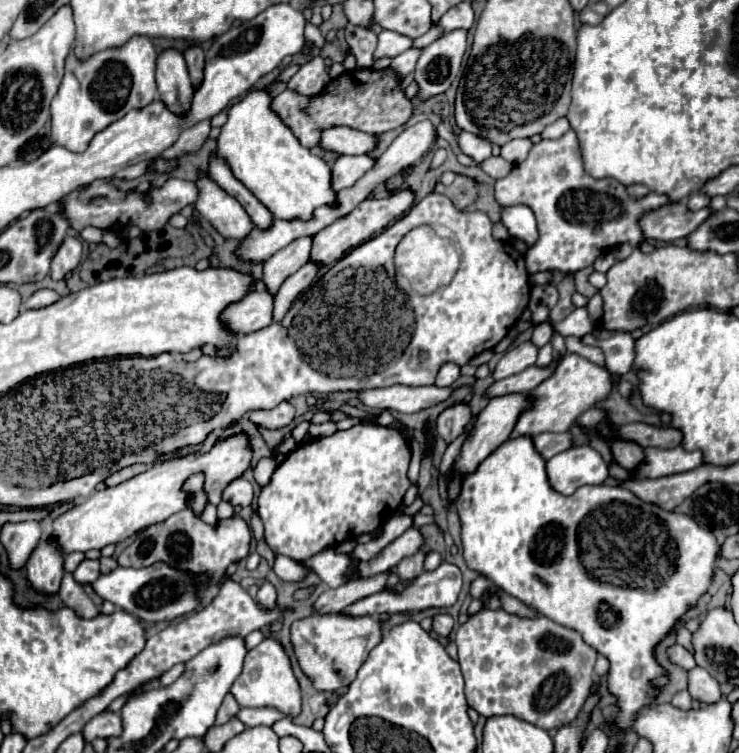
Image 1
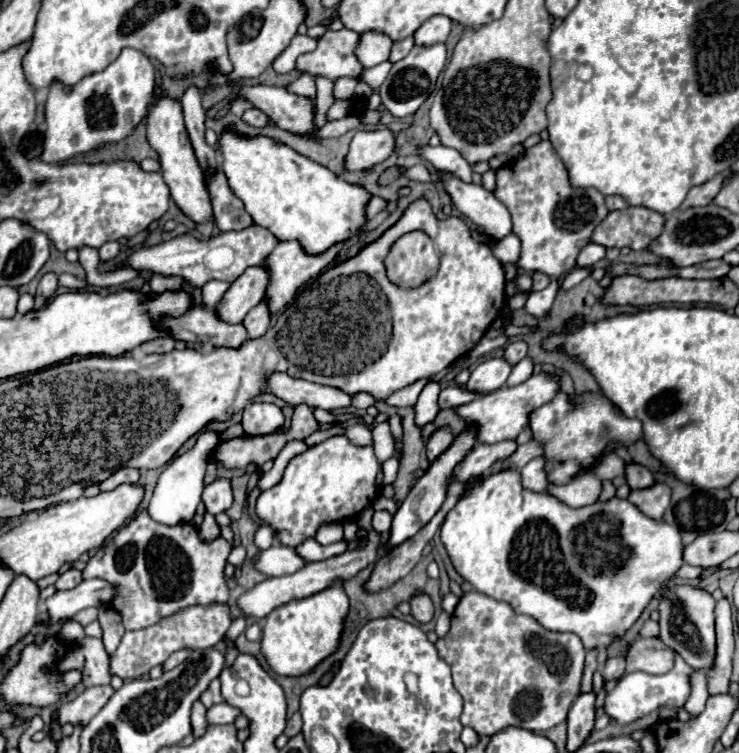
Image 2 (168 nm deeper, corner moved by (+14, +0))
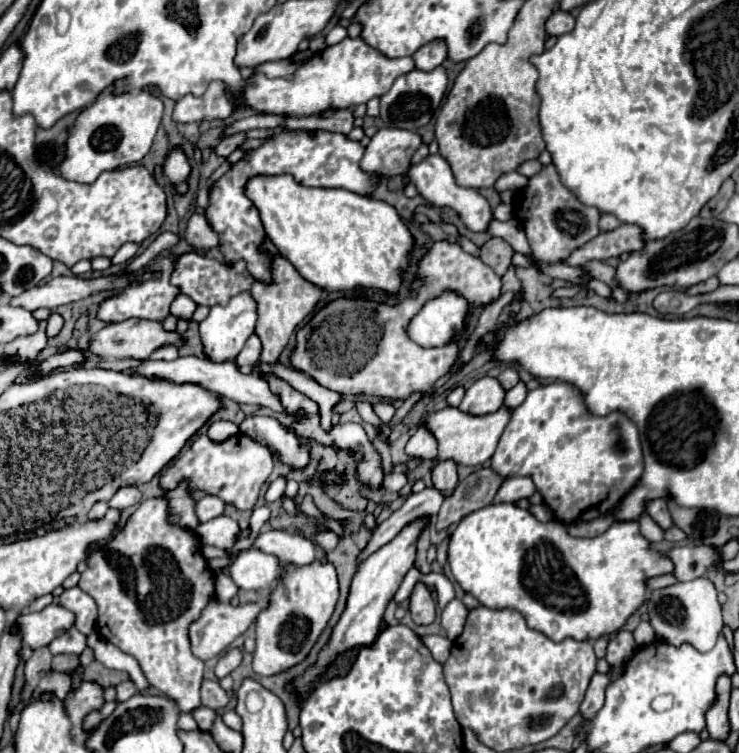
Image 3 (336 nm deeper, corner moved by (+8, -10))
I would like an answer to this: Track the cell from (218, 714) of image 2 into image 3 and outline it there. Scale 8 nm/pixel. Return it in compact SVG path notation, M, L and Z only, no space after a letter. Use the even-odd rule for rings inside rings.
M198 707L198 709L192 713L192 717L196 719L196 723L198 723L198 727L200 727L202 731L210 731L210 729L214 727L214 721L216 721L218 713L212 711L212 709L208 709L208 707Z

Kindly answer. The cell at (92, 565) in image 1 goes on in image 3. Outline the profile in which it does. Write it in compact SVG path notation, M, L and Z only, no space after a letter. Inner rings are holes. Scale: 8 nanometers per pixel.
M72 587L72 589L64 589L64 593L60 595L60 605L74 611L76 613L76 623L74 627L84 633L90 635L96 631L96 603L90 595L86 595L80 587Z

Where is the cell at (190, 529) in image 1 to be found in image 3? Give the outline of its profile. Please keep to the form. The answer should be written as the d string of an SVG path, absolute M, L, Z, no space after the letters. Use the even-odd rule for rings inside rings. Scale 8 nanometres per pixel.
M148 499L138 505L128 523L102 547L90 553L88 567L78 587L86 591L98 605L98 633L124 653L138 659L146 679L160 693L172 697L182 713L192 713L200 703L200 685L204 681L204 663L190 651L190 623L202 615L206 603L216 595L216 581L202 555L202 547L192 531L172 527L166 521L168 507L164 499Z

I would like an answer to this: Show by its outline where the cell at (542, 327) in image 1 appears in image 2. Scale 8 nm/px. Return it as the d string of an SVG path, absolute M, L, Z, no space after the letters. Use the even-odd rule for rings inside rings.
M518 341L518 343L510 343L506 349L504 349L504 359L510 363L510 365L516 365L518 361L522 361L526 357L526 343Z

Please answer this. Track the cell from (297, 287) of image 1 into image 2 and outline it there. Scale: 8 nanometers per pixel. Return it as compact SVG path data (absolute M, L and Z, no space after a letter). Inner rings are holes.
M260 303L254 309L250 309L248 315L246 315L246 319L244 319L244 327L248 331L248 339L262 337L268 331L268 327L270 327L268 307L264 303Z

